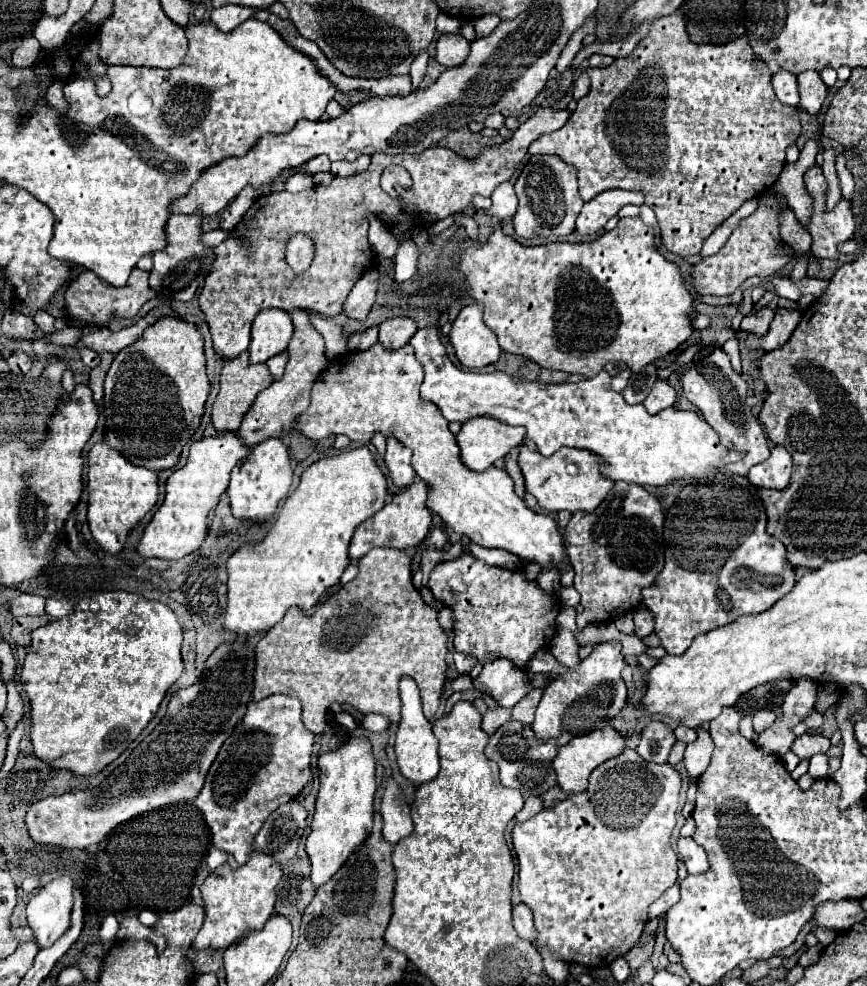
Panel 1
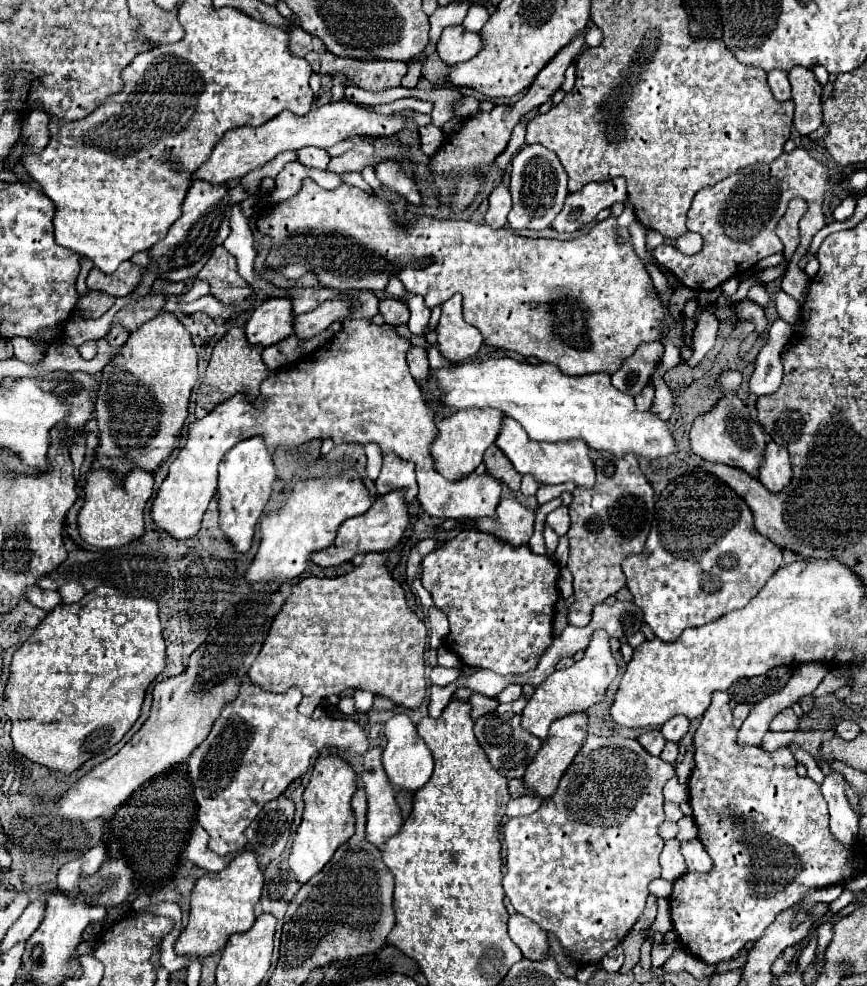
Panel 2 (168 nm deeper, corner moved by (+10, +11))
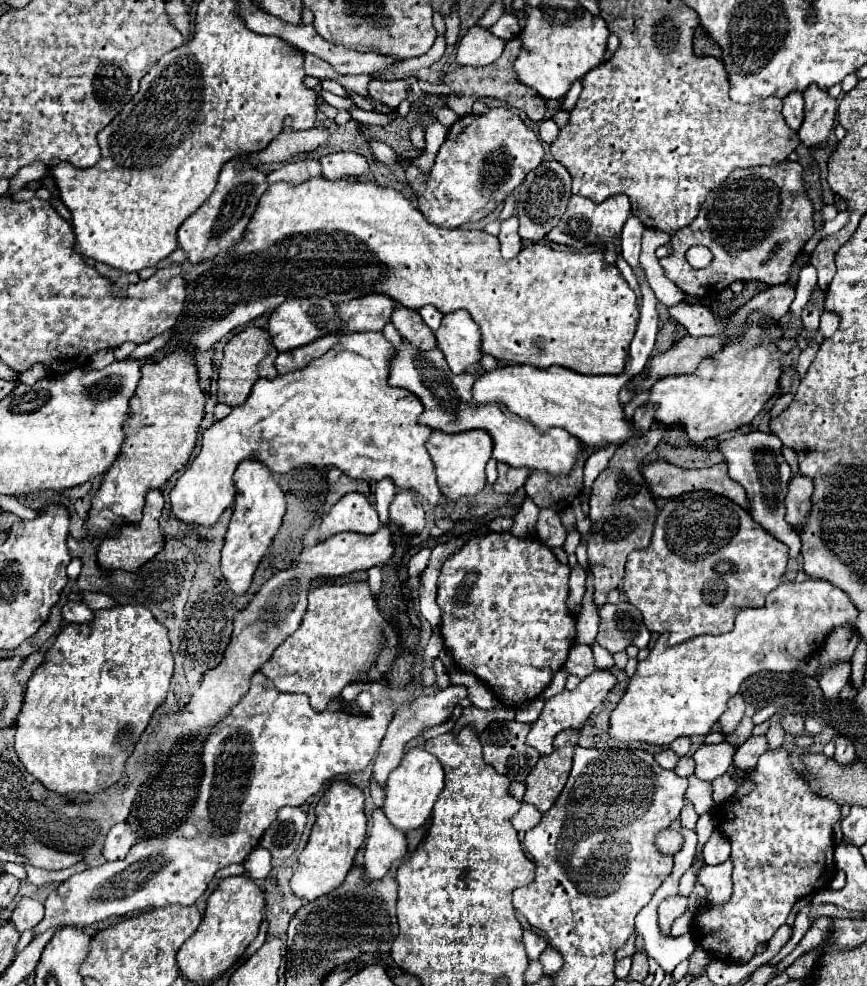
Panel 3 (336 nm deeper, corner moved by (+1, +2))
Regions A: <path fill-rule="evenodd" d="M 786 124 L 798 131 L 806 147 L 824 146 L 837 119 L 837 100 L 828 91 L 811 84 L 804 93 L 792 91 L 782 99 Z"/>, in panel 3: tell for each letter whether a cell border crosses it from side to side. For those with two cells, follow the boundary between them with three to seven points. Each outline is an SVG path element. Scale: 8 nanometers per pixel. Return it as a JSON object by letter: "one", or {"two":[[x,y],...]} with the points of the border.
{"A":{"two":[[803,93],[804,114],[798,130]]}}

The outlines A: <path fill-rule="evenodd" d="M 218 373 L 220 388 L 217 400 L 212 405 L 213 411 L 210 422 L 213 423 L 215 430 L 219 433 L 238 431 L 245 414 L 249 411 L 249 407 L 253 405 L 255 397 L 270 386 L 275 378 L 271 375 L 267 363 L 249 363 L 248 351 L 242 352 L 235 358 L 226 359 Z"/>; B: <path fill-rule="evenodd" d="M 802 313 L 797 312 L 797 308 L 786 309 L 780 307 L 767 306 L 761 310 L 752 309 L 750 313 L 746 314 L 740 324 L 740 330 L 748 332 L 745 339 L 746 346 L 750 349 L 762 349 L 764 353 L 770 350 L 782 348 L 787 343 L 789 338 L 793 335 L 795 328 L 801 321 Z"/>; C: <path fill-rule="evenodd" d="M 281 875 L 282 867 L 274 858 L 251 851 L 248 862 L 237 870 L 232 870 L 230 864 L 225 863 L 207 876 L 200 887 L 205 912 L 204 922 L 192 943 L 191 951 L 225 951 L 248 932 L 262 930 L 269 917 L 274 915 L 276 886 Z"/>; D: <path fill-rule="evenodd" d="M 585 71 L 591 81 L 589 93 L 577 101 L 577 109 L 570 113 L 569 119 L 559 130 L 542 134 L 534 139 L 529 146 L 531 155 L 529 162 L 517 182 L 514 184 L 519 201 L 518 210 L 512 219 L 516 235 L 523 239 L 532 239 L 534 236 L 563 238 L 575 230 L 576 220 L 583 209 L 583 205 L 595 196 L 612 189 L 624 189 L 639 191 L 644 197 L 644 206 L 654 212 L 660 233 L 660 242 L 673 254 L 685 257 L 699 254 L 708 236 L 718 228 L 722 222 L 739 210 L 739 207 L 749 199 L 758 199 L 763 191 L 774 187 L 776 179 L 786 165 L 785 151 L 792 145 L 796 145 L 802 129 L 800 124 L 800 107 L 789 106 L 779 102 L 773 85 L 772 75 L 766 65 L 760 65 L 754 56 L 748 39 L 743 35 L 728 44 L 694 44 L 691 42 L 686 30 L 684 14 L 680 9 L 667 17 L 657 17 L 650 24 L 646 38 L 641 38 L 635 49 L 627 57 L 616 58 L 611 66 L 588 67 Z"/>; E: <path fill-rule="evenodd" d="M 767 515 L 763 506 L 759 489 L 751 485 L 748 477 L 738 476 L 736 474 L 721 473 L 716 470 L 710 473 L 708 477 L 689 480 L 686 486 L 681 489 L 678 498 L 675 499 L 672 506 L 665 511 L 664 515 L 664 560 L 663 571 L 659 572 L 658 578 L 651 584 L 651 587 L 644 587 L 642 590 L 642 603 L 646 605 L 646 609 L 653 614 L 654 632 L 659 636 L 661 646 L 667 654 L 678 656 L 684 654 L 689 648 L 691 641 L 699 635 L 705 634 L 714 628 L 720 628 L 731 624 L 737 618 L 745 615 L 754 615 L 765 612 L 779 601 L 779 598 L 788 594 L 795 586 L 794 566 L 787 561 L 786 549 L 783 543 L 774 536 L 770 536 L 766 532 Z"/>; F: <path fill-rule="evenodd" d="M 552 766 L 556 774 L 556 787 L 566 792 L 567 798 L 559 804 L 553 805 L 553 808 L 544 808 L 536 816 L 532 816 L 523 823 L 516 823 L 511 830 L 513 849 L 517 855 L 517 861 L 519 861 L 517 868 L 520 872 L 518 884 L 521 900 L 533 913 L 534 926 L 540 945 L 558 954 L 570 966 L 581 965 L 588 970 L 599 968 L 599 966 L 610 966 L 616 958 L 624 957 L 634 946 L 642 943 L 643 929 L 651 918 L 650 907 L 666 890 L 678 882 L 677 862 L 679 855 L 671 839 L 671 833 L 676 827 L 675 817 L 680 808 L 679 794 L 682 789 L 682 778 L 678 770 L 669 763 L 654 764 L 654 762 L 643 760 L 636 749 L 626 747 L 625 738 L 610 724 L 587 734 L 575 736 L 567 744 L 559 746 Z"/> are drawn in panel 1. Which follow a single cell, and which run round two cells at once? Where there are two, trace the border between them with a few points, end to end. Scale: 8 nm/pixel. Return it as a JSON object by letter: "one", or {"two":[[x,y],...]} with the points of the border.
{"A":"one","B":{"two":[[775,307],[774,316],[764,334],[748,333]]},"C":"one","D":{"two":[[532,155],[556,155],[571,165],[575,169],[577,191],[584,202]]},"E":"one","F":{"two":[[626,747],[613,757],[603,761],[587,777],[586,785],[580,791],[568,795]]}}

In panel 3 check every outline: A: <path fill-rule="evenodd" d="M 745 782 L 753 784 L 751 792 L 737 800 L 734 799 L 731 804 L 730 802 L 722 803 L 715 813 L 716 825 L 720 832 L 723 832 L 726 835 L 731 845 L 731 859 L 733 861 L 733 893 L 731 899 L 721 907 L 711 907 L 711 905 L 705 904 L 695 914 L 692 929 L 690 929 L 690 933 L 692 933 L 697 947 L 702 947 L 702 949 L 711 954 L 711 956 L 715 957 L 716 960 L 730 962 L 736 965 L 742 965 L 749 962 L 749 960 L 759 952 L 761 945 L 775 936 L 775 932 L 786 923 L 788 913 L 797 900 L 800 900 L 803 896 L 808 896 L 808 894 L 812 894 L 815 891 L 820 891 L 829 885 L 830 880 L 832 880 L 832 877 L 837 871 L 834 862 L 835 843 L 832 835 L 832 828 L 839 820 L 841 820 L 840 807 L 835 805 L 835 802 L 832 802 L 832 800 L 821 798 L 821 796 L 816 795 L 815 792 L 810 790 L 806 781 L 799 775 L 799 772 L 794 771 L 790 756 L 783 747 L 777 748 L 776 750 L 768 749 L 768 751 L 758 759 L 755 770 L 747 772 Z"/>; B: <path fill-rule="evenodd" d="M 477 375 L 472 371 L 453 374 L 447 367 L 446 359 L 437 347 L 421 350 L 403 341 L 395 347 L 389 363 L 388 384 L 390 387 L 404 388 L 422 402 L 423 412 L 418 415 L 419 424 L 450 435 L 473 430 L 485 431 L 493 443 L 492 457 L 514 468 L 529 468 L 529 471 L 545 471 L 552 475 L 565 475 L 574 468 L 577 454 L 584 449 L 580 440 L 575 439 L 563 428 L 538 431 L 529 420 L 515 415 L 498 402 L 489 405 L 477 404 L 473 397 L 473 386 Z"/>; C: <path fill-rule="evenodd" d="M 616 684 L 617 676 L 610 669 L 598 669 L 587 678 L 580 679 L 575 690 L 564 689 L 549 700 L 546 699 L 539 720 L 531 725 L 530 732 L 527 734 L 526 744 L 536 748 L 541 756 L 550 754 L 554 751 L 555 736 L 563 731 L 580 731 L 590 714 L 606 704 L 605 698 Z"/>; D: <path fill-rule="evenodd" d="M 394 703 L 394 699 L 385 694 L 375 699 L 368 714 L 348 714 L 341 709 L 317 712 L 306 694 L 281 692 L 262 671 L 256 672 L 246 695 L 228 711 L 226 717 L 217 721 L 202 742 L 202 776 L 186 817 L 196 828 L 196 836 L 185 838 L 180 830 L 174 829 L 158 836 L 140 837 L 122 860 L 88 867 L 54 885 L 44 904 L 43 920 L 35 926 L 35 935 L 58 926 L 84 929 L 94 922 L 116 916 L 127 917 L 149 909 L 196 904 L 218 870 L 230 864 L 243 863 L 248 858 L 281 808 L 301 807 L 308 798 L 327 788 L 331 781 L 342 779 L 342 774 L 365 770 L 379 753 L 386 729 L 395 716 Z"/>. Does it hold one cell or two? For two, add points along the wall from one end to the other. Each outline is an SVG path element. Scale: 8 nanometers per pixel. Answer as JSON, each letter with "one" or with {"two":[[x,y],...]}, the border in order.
{"A":"one","B":"one","C":"one","D":"one"}

